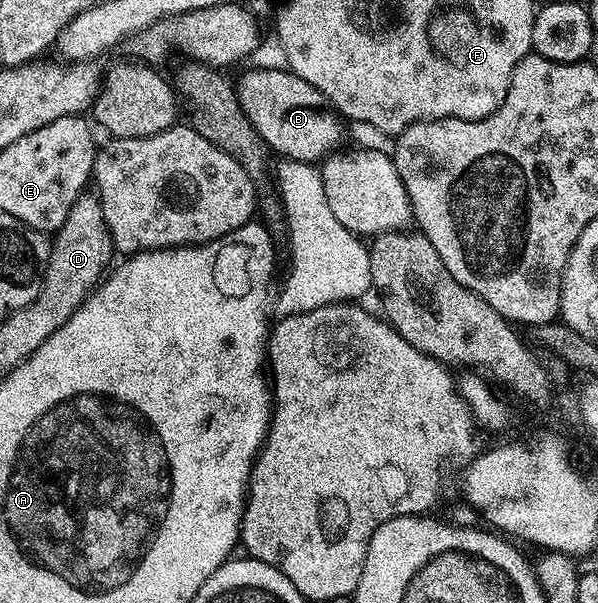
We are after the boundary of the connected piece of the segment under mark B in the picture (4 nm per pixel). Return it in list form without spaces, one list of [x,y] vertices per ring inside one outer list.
[[[254,67],[249,69],[241,78],[236,78],[235,88],[237,98],[243,107],[243,115],[259,131],[259,135],[269,144],[270,150],[274,154],[282,153],[282,158],[290,161],[303,161],[306,163],[317,163],[326,156],[328,147],[332,141],[337,141],[341,137],[342,118],[327,104],[325,97],[307,79],[299,79],[299,75],[289,72],[288,68],[284,69],[263,69]]]

